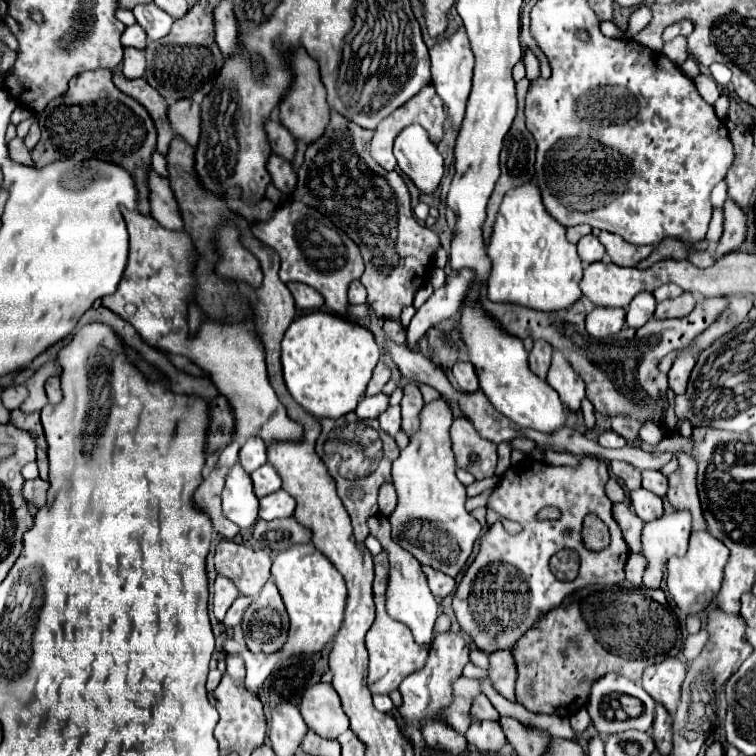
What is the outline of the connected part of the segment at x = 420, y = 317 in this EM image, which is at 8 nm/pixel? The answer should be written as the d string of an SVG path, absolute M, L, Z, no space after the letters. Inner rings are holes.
M464 269L460 273L450 275L450 279L446 279L446 285L434 291L434 295L416 311L416 315L412 317L406 329L408 349L414 351L418 347L418 341L426 335L430 327L446 319L452 319L460 313L460 307L466 297L466 291L470 289L470 283L472 283L472 273Z

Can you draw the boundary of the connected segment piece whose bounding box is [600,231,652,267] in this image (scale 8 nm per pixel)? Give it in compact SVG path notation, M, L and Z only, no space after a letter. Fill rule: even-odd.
M608 231L600 233L600 241L606 247L608 257L616 265L624 265L624 267L638 265L638 261L642 261L644 257L648 257L648 253L652 251L652 247L634 247L634 245L626 243L620 235L614 235L614 233L608 233ZM634 255L636 255L636 259L634 259Z

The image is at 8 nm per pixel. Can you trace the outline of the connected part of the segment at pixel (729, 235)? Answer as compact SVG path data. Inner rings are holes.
M728 197L724 203L724 233L718 241L716 257L720 259L722 255L738 249L740 243L744 241L744 237L746 237L746 215Z

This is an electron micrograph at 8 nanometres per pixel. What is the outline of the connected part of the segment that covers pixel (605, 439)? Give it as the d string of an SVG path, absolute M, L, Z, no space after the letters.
M604 431L598 437L598 443L602 447L610 447L610 449L616 449L616 447L624 447L626 445L626 441L622 437L618 437L618 433L614 433L614 431Z

